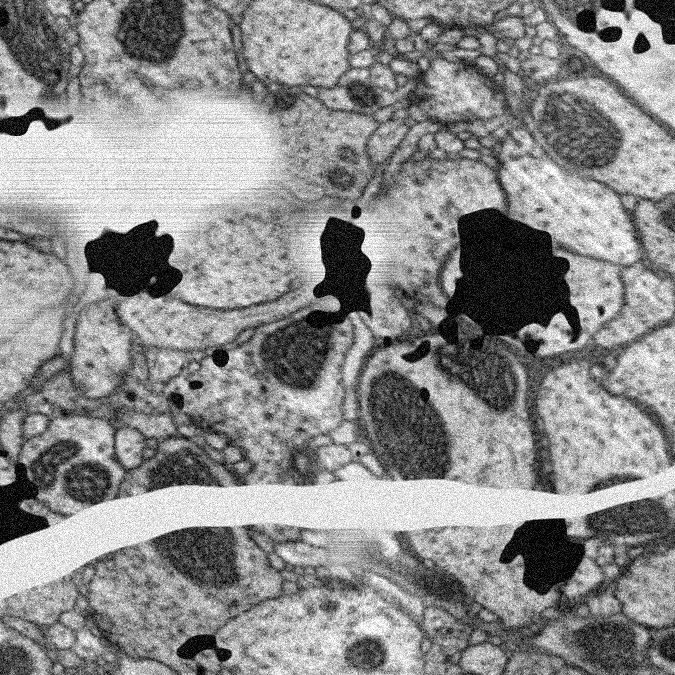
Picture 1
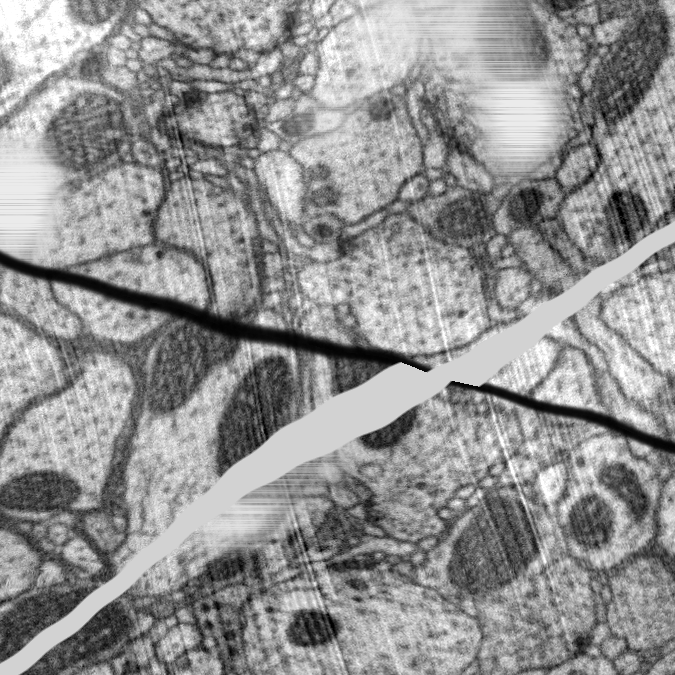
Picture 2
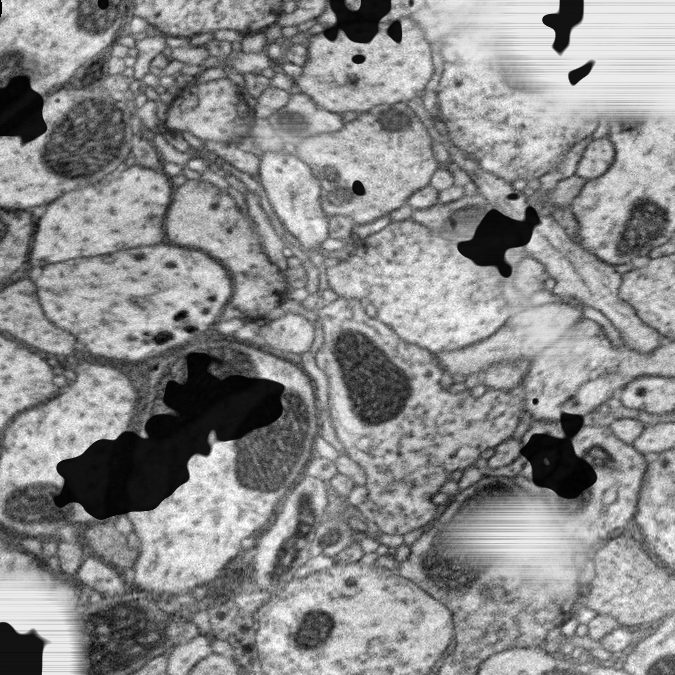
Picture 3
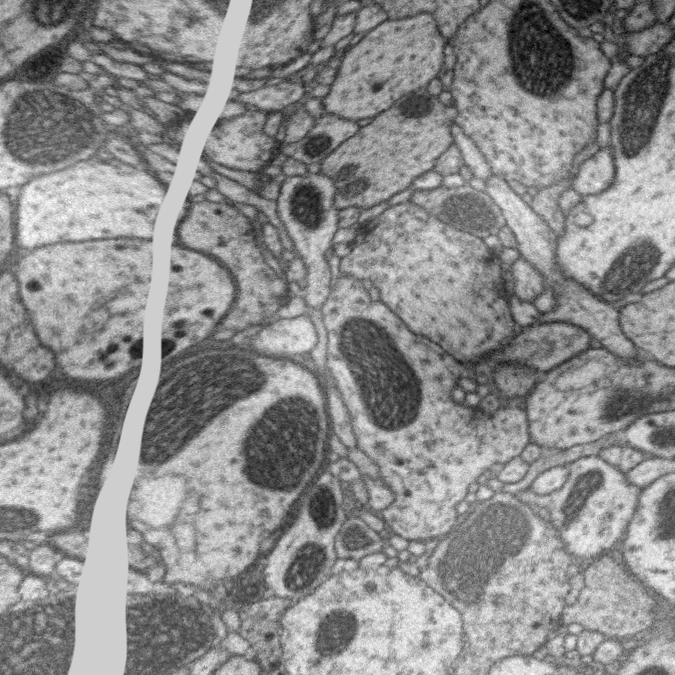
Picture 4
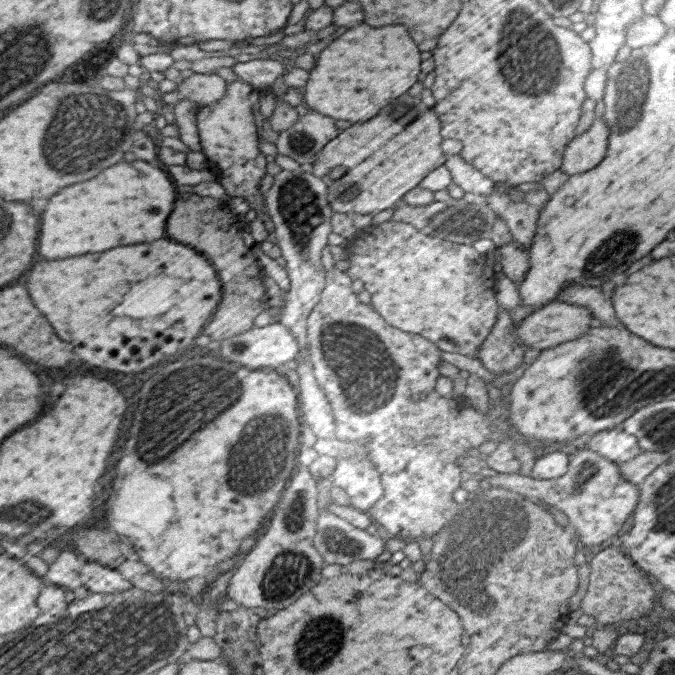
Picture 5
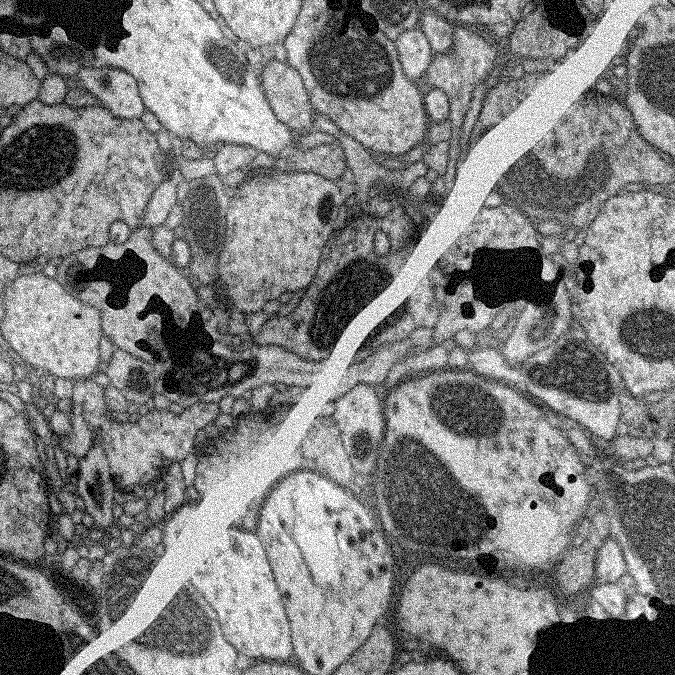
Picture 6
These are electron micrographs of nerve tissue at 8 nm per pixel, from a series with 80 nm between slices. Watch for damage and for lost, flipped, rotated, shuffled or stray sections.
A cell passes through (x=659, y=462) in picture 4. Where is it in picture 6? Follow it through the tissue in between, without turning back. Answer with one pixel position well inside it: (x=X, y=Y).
(x=440, y=34)

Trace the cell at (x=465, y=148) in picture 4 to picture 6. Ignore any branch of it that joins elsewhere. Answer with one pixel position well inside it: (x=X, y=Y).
(x=161, y=203)

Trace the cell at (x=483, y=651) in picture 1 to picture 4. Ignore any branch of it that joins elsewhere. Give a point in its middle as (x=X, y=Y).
(x=200, y=670)

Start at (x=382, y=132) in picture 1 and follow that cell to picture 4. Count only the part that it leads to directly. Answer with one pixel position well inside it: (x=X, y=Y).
(x=305, y=202)

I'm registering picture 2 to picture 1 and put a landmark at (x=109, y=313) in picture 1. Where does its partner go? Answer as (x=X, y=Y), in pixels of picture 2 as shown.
(x=556, y=359)

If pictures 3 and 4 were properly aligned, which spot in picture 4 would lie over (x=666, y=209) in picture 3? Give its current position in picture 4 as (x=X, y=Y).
(x=662, y=239)

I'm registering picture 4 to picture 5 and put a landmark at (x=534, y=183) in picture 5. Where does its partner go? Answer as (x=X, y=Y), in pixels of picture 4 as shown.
(x=545, y=192)

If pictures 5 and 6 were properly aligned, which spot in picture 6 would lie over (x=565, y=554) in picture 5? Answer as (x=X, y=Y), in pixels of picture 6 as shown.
(x=516, y=83)

